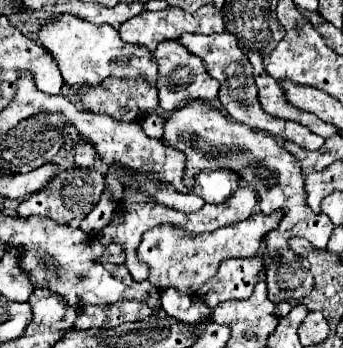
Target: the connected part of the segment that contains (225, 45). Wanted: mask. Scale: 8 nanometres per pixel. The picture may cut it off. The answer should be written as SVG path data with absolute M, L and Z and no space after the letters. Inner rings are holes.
M184 32L178 42L190 52L190 54L196 54L202 58L208 74L220 82L220 92L218 92L218 100L222 104L222 108L228 112L230 118L242 122L242 124L248 124L256 130L262 130L262 132L268 132L270 136L274 138L286 138L286 140L292 140L296 142L298 146L306 148L306 150L316 150L324 144L324 138L316 136L314 132L310 132L308 128L304 128L302 124L296 124L296 122L288 122L288 120L282 120L282 118L274 118L270 114L266 114L262 108L260 108L260 102L258 102L258 96L256 96L256 84L252 80L252 66L248 64L248 58L246 54L238 48L238 40L236 36L232 36L230 32L222 32L222 34L208 34L208 36L202 36L202 34L190 34L190 32Z

